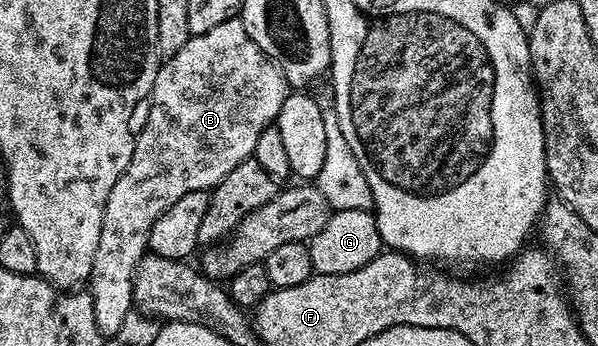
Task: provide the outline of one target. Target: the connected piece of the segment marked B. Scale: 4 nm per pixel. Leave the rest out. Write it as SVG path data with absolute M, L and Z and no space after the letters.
M240 17L228 18L223 24L215 24L211 32L194 34L171 57L158 65L153 91L149 93L149 115L145 127L136 135L131 164L115 180L111 196L107 196L103 228L99 232L99 248L95 248L95 260L87 279L95 306L121 306L132 311L133 280L141 258L149 250L151 228L159 216L163 216L187 192L212 191L239 164L250 161L259 136L274 125L291 87L285 80L280 66L269 58L247 36L247 28Z

